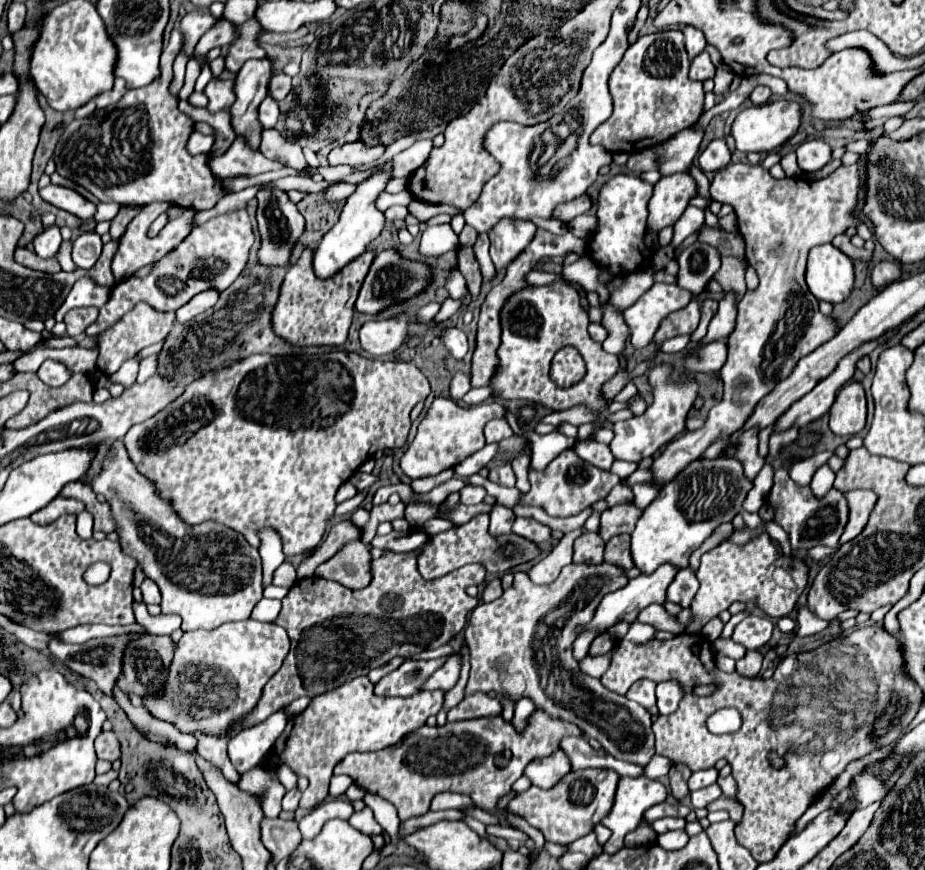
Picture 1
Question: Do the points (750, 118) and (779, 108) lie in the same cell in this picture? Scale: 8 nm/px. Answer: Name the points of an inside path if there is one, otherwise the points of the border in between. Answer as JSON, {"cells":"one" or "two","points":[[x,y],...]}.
{"cells":"one","points":[[765,124]]}

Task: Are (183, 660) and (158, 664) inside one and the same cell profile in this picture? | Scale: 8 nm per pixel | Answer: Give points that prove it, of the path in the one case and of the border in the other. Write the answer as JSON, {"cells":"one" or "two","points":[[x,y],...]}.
{"cells":"two","points":[[143,700],[145,696],[160,696],[163,694],[163,686],[174,660],[174,651],[177,643]]}

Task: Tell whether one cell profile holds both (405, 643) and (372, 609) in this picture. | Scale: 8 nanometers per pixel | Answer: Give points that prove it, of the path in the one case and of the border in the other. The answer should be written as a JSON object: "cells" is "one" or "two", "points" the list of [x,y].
{"cells":"one","points":[[386,627]]}

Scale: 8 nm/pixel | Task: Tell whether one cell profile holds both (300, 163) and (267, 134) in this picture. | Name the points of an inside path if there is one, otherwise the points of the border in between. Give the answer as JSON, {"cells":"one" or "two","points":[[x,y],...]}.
{"cells":"one","points":[[282,151]]}

